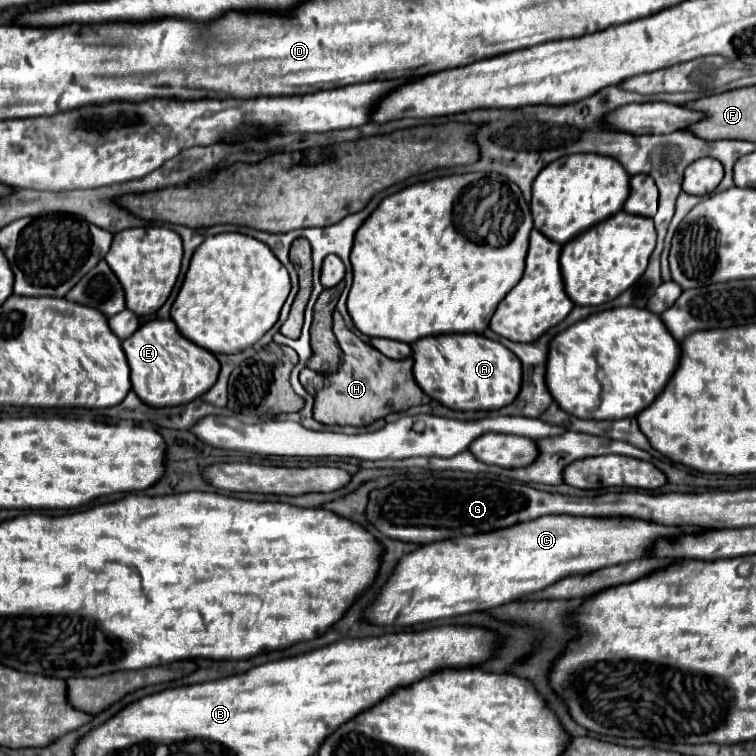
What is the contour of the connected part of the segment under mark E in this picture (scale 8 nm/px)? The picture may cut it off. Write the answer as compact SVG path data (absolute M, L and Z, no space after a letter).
M156 318L146 322L128 340L122 342L122 348L130 366L132 390L148 406L164 408L188 404L190 400L202 396L218 380L220 362L216 356L186 340L172 320Z

